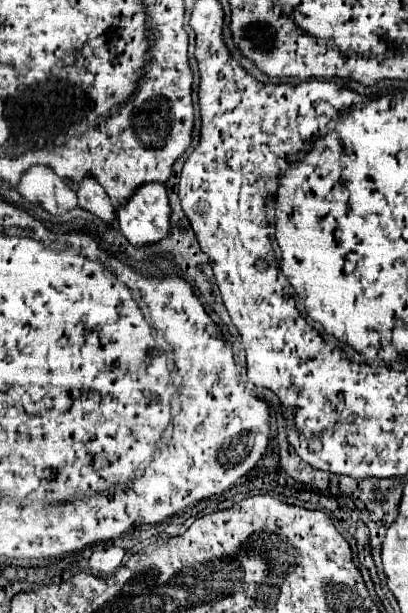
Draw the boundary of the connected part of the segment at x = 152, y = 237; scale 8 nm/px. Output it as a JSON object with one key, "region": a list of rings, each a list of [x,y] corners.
{"region":[[[164,183],[142,185],[134,197],[116,207],[116,221],[122,235],[132,245],[148,245],[166,237],[170,221],[170,205]]]}

